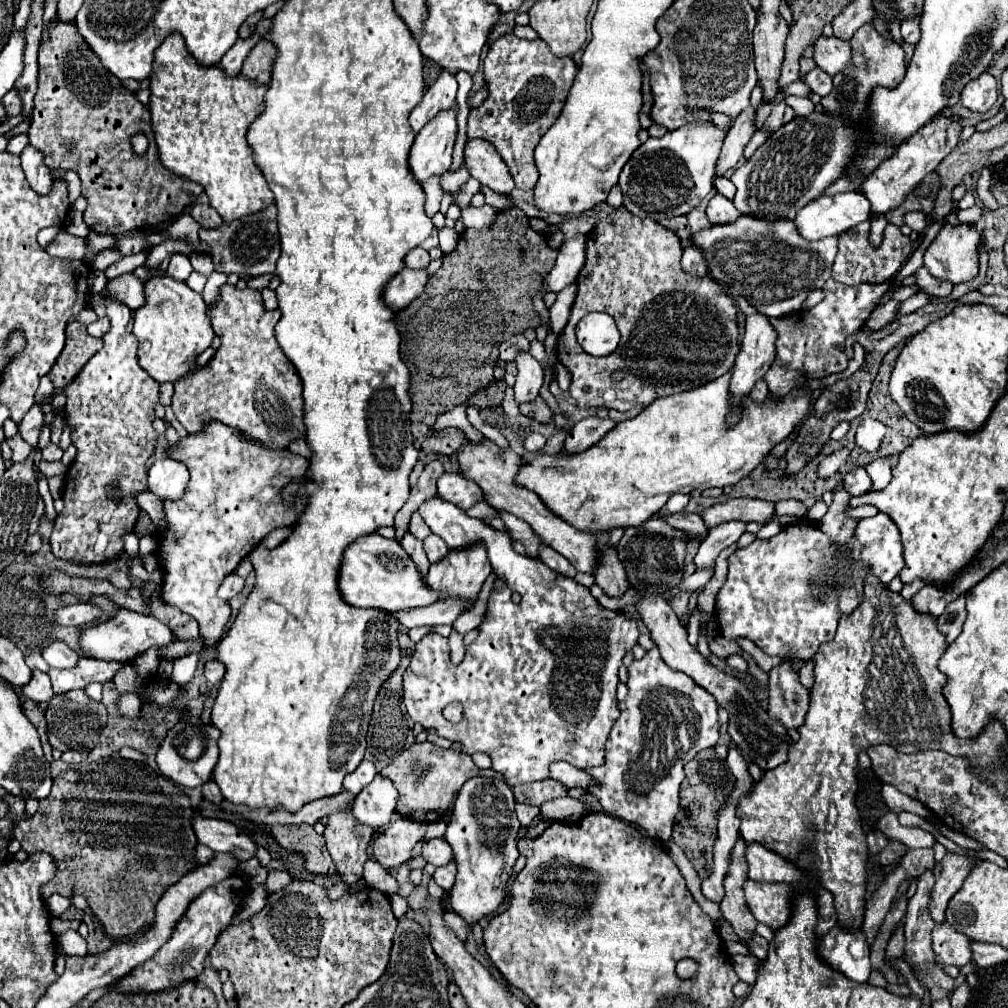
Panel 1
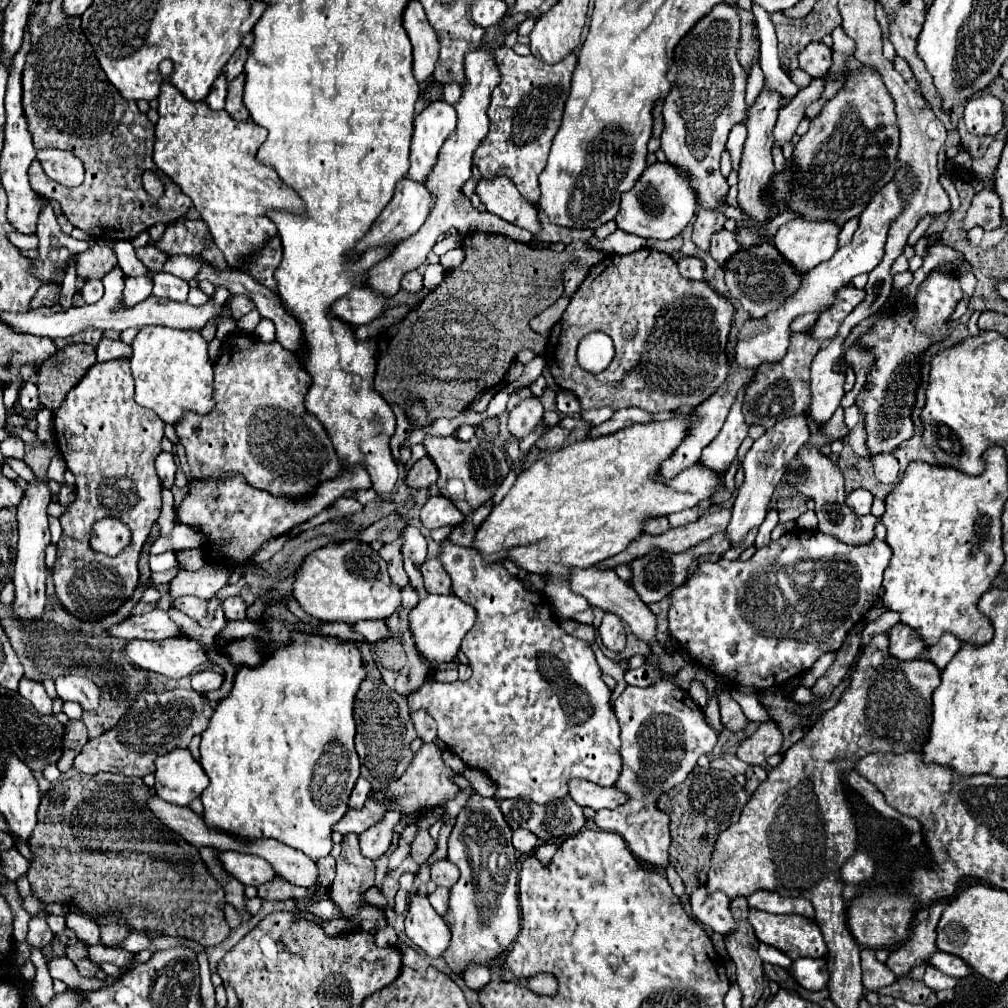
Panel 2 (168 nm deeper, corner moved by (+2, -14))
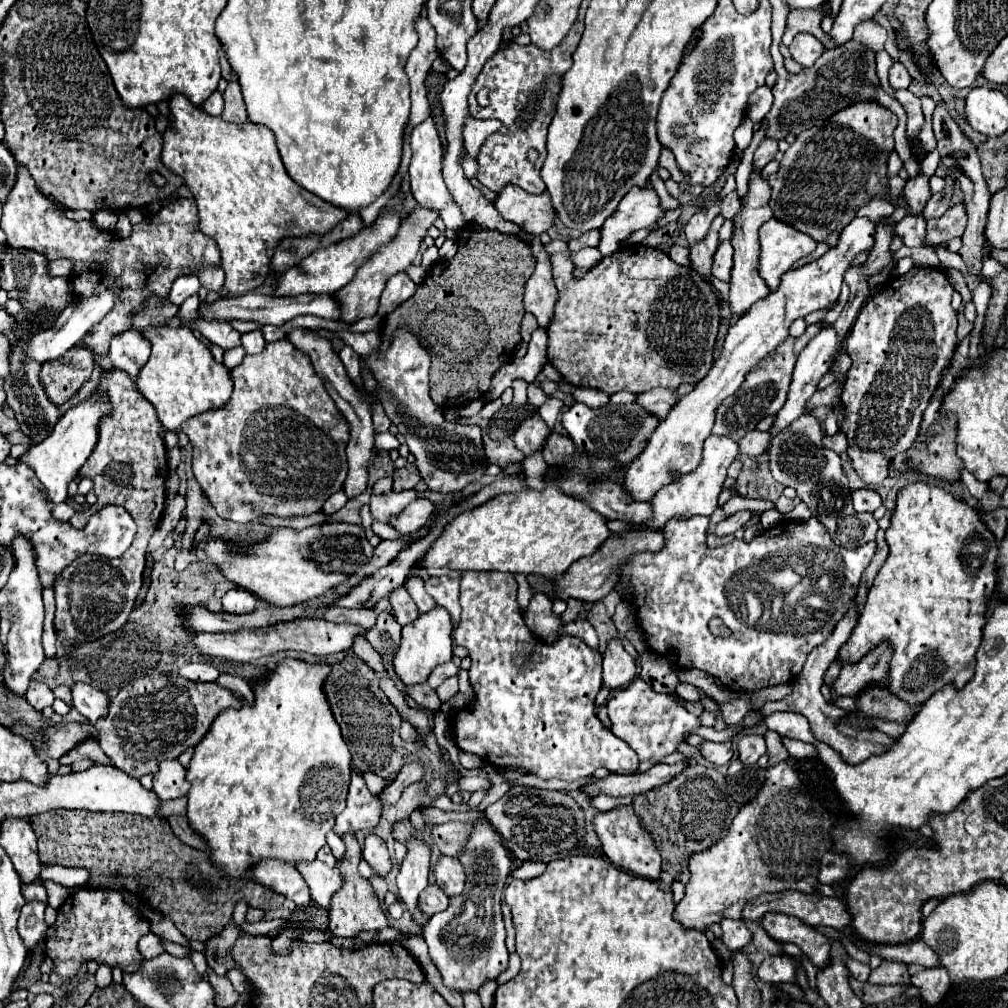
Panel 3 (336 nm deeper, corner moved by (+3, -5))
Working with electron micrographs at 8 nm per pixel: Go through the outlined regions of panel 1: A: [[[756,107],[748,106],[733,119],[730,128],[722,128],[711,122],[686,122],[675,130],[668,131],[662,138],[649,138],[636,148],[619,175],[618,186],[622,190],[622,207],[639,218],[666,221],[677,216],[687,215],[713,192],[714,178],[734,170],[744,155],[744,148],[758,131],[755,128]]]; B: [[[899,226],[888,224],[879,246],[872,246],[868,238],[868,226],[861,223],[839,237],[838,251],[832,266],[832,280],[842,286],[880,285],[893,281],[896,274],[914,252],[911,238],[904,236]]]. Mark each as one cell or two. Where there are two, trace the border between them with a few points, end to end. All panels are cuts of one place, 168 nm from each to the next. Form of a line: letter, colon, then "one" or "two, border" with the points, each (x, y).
A: two, border (729, 128), (715, 166), (715, 173), (717, 175)
B: one

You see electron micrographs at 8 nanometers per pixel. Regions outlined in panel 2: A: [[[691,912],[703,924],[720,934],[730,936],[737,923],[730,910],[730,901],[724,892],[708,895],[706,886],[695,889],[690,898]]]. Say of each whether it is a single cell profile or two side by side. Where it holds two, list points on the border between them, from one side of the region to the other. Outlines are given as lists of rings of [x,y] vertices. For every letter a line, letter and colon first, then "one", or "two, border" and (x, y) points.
A: one

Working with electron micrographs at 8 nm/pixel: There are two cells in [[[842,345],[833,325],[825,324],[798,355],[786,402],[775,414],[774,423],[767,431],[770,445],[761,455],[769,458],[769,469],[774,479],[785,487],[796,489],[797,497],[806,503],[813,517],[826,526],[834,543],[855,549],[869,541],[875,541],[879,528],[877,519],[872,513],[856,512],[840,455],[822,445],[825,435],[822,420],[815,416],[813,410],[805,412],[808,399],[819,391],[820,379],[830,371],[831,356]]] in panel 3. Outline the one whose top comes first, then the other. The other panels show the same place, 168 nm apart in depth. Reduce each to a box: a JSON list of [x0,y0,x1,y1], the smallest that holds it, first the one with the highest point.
[[761,324,843,457],[768,410,878,549]]

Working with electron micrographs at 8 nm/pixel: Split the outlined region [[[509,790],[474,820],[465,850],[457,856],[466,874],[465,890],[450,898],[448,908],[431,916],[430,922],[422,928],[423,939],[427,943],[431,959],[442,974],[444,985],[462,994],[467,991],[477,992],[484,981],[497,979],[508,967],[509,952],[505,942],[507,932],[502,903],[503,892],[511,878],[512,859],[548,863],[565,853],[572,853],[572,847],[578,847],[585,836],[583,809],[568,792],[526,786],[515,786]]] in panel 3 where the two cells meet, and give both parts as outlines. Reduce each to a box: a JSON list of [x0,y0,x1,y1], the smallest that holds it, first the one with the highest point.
[[483,786,585,861],[422,813,513,994]]

